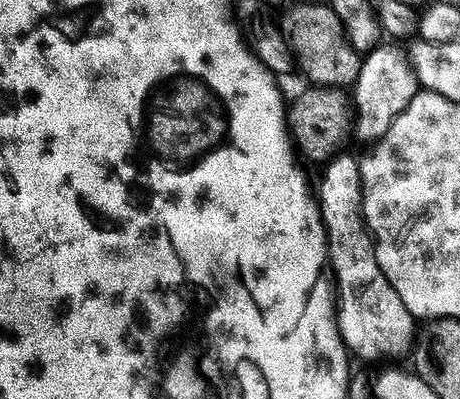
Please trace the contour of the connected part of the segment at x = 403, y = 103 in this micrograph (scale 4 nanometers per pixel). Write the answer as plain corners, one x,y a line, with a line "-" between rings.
386,42
378,45
366,54
361,62
360,75
351,91
352,104
355,106
355,135
363,141
373,143
381,139
391,123
410,105
411,99
418,93
417,73
414,72
408,52
400,44

